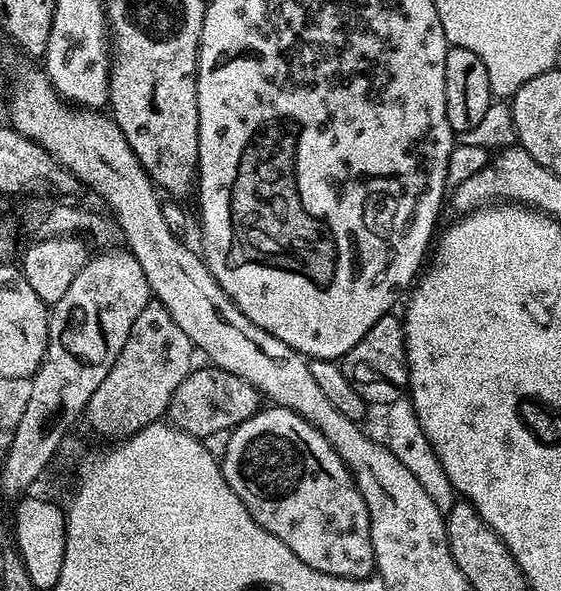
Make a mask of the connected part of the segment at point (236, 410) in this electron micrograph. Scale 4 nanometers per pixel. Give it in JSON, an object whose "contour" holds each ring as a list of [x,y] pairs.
{"contour":[[[214,365],[194,368],[175,389],[172,401],[166,412],[170,424],[193,437],[209,439],[209,436],[232,430],[253,417],[261,407],[261,396],[242,377],[231,375]]]}

